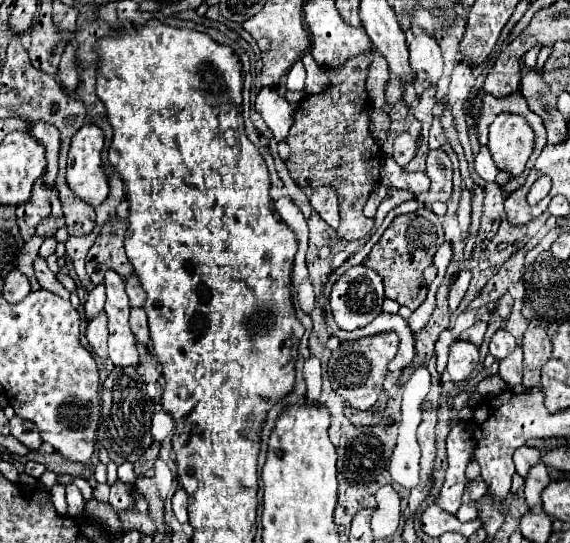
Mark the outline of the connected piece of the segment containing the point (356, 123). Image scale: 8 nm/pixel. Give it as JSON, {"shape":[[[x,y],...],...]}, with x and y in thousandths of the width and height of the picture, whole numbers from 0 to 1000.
{"shape":[[[656,90],[607,109],[607,120],[596,120],[596,127],[565,120],[565,127],[579,142],[579,164],[572,164],[572,171],[540,175],[523,190],[516,234],[502,252],[502,263],[512,278],[502,304],[516,337],[530,348],[540,348],[540,341],[547,348],[558,348],[565,341],[579,341],[589,348],[600,396],[593,433],[607,444],[635,440],[656,418],[656,403],[646,403],[635,392],[639,374],[667,333],[663,311],[670,297],[667,271],[660,267],[646,238],[649,193],[642,171],[642,138],[653,109]]]}

